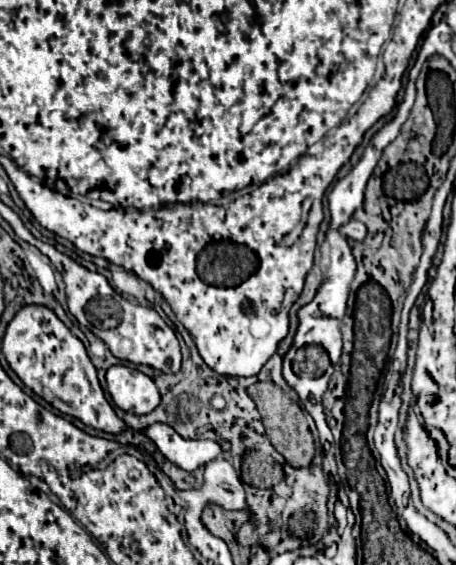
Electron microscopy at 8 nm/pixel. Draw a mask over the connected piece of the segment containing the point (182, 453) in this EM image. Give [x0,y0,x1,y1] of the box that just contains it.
[143,423,221,471]

